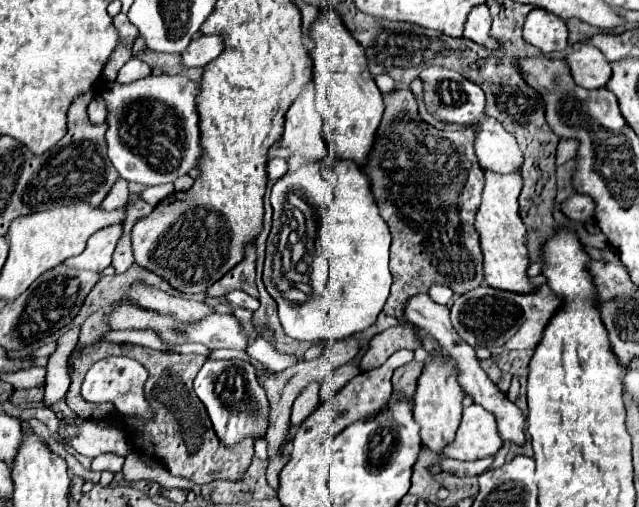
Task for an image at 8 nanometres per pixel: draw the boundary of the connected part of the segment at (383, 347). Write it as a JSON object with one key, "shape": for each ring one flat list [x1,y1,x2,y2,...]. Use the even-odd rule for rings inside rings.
{"shape":[[408,88,384,94,384,106,384,118,364,172,374,182,380,214,392,234,390,272,394,282,382,312,398,318,400,326,386,328,370,340,360,362,364,372,384,364,400,348,416,350,420,346,412,326,402,322,402,310,410,296,428,292,432,284,446,284,456,294,464,294,484,280,480,242,474,228,484,174,474,154,474,130,460,128,446,132,432,128,420,118,416,98],[448,146,456,150,456,168,448,168]]}

